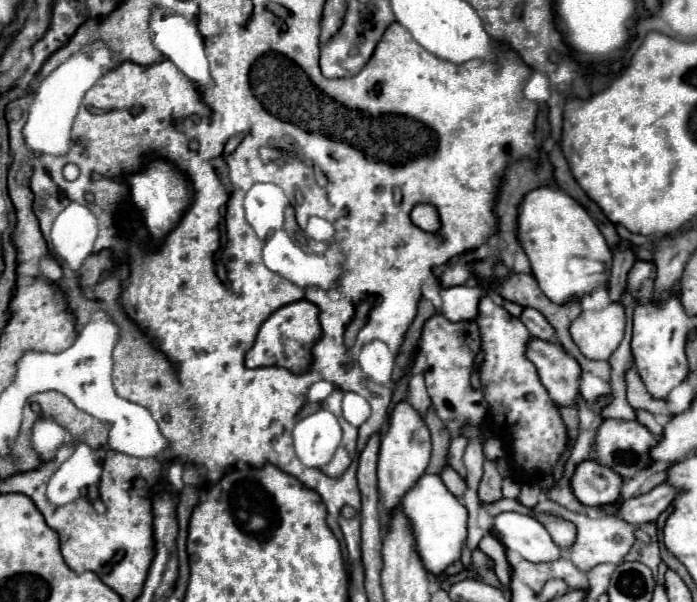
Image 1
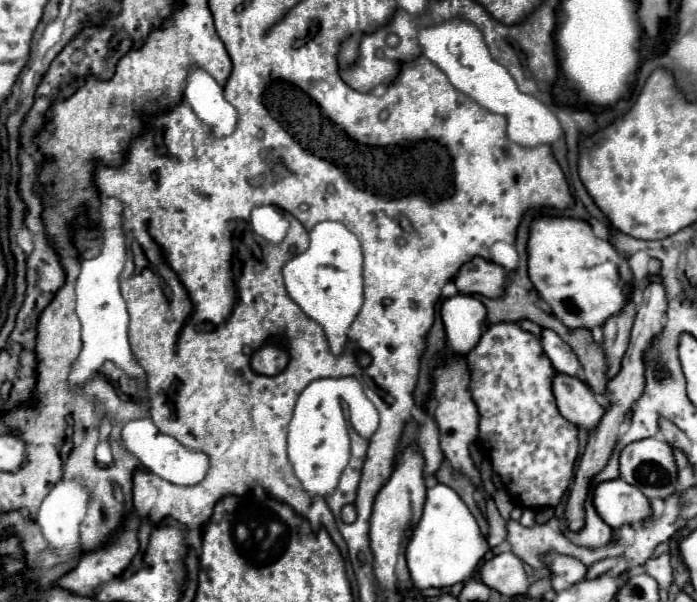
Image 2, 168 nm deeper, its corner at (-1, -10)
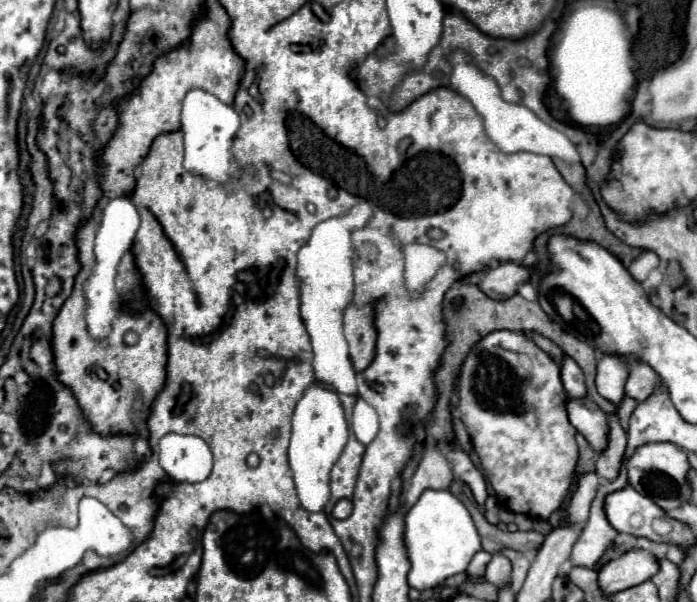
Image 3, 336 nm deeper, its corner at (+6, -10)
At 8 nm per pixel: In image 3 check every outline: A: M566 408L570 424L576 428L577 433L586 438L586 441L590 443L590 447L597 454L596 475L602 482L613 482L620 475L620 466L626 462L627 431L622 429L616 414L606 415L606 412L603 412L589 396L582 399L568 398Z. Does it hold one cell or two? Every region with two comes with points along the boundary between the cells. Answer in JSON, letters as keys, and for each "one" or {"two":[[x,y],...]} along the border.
{"A":{"two":[[608,415],[607,445],[597,455]]}}

